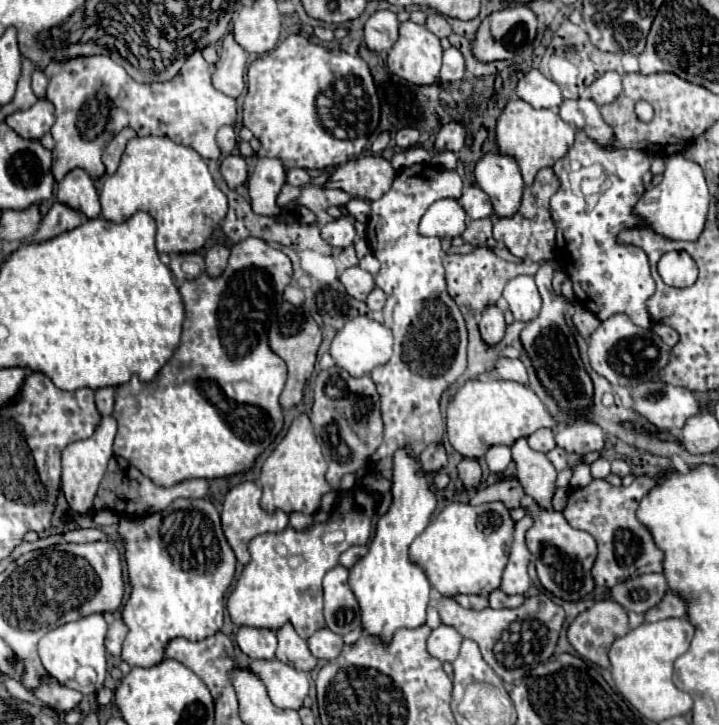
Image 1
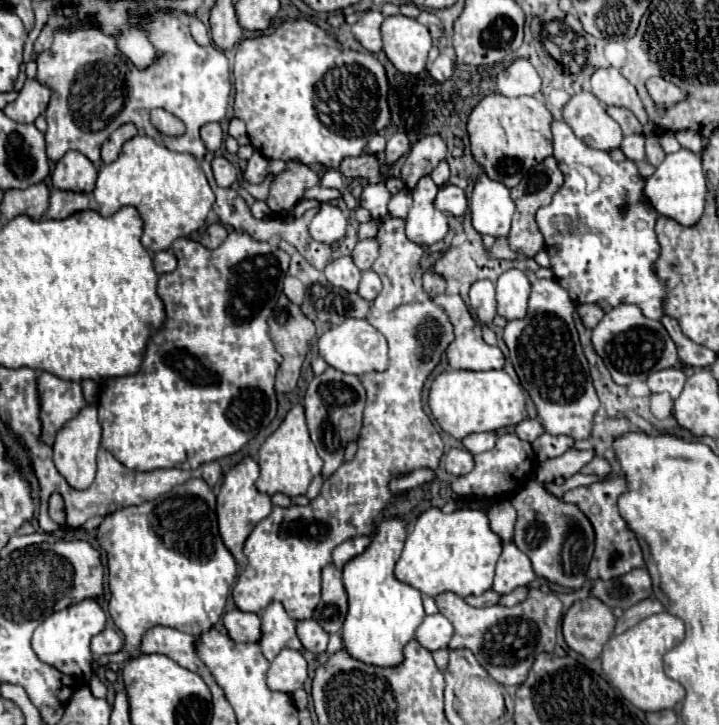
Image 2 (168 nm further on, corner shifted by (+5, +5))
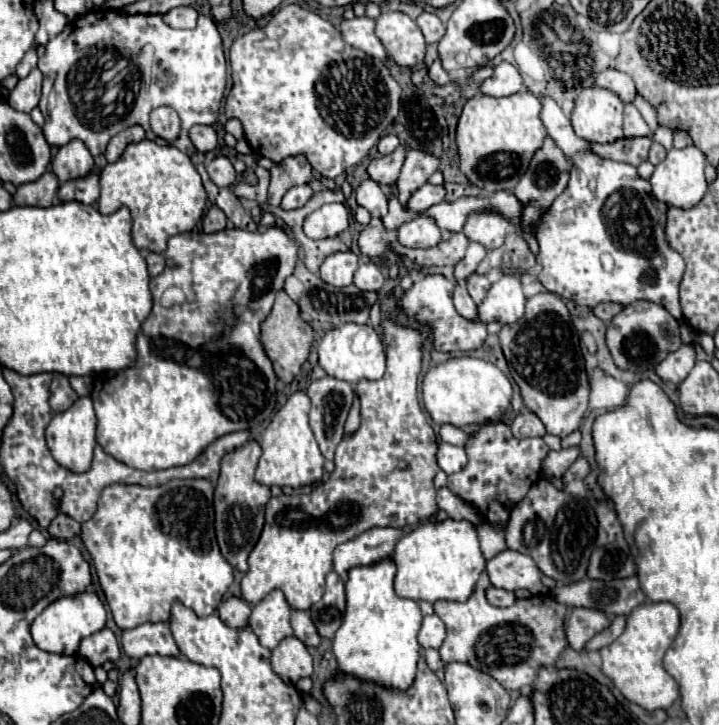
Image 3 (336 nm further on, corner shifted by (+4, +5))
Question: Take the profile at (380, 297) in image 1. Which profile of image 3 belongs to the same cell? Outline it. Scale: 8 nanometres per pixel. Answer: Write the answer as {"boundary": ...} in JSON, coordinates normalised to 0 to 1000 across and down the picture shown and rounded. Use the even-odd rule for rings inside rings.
{"boundary":[[[510,360],[510,363],[502,363],[497,368],[497,379],[494,379],[494,393],[502,399],[502,401],[530,401],[533,396],[533,377],[530,371],[519,363],[519,360]]]}

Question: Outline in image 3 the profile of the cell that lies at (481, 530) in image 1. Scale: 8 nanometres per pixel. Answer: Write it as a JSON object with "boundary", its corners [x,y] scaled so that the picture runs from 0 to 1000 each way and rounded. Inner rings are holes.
{"boundary":[[[594,719],[577,727],[572,735],[555,743],[547,760],[552,777],[549,818],[574,829],[605,832],[611,826],[650,829],[663,810],[669,790],[675,788],[677,771],[672,768],[663,730],[655,719]]]}

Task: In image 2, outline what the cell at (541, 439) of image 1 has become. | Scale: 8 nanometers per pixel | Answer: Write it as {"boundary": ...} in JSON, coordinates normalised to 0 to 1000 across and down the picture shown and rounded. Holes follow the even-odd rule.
{"boundary":[[[729,578],[718,586],[718,600],[726,606],[726,608],[734,608],[740,611],[745,603],[751,603],[757,597],[757,589],[751,586],[748,578]]]}

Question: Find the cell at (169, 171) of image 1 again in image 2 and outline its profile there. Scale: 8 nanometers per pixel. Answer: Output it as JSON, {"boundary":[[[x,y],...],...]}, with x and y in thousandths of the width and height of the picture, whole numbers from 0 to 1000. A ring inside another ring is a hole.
{"boundary":[[[203,186],[184,189],[172,197],[167,217],[139,233],[128,269],[142,299],[159,297],[172,283],[189,286],[200,310],[197,338],[214,349],[236,343],[245,330],[278,316],[298,283],[295,261],[273,219],[236,208]]]}

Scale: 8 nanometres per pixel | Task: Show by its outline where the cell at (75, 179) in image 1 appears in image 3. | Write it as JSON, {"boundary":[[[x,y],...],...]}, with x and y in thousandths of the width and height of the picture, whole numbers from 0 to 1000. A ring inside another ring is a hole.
{"boundary":[[[102,192],[82,206],[82,211],[71,225],[71,233],[79,241],[82,252],[90,252],[124,241],[132,233],[132,225],[121,203],[110,192]]]}

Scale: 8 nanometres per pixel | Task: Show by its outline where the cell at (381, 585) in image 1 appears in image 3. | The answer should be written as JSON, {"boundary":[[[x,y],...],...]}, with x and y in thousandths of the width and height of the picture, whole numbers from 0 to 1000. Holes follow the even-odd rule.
{"boundary":[[[544,768],[485,785],[480,804],[483,843],[463,879],[463,903],[480,931],[535,942],[535,948],[569,948],[577,937],[580,912],[586,906],[580,870],[588,848],[580,829],[552,823],[547,812],[549,785],[552,779]]]}

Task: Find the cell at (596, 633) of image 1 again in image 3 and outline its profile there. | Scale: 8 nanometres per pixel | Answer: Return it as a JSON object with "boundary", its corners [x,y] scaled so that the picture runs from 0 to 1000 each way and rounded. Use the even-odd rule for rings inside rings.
{"boundary":[[[797,837],[786,857],[789,884],[800,898],[811,898],[814,890],[844,865],[847,865],[844,848],[839,843],[816,837]]]}

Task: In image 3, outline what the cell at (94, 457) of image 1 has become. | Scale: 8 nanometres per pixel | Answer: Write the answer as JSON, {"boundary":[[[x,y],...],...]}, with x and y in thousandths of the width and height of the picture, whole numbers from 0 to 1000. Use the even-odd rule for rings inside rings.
{"boundary":[[[110,548],[107,556],[102,556],[102,561],[96,561],[88,570],[79,570],[63,594],[65,597],[65,614],[68,614],[74,633],[85,644],[90,644],[107,655],[121,652],[127,644],[127,636],[129,636],[129,619],[135,614],[132,611],[132,592],[135,592],[132,586],[135,586],[135,578],[132,578],[127,548]]]}

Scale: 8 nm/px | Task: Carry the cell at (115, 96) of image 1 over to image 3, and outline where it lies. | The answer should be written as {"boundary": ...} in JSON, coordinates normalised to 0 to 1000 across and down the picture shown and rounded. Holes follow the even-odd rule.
{"boundary":[[[138,12],[127,15],[99,32],[65,59],[65,70],[54,79],[54,98],[60,101],[60,134],[65,139],[65,167],[60,172],[60,183],[68,200],[88,203],[102,192],[113,192],[129,217],[140,214],[157,186],[182,172],[196,172],[204,183],[204,192],[218,200],[238,200],[249,208],[268,214],[271,203],[263,192],[263,178],[274,170],[299,170],[305,159],[305,145],[316,120],[316,81],[312,73],[309,54],[305,51],[302,34],[293,23],[277,21],[271,40],[241,40],[235,37],[224,21],[188,18],[179,21],[174,15],[160,12]],[[154,109],[168,112],[166,128],[160,134],[160,148],[152,159],[143,159],[143,131],[149,114]],[[232,145],[249,156],[252,164],[252,192],[232,197],[221,192],[207,175],[207,156],[213,148]]]}

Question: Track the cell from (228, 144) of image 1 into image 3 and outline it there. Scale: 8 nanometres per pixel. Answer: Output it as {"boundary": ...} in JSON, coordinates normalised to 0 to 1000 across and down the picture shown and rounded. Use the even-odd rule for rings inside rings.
{"boundary":[[[271,172],[263,181],[263,189],[271,197],[274,208],[288,211],[288,208],[299,208],[299,203],[302,203],[302,183],[293,172]]]}

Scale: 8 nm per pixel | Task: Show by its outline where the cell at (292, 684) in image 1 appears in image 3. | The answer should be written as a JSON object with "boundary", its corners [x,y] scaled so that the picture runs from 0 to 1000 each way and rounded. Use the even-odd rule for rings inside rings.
{"boundary":[[[413,879],[394,881],[380,895],[377,920],[399,945],[410,945],[416,937],[435,931],[433,903]]]}

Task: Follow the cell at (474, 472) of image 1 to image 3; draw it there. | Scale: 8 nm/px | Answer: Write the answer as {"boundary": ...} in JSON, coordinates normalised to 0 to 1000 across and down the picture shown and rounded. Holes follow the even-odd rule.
{"boundary":[[[613,611],[613,614],[611,614],[611,622],[608,622],[608,639],[611,639],[611,644],[613,644],[622,655],[636,652],[636,650],[641,650],[641,647],[650,641],[647,619],[644,619],[644,617],[624,614],[624,611]]]}

